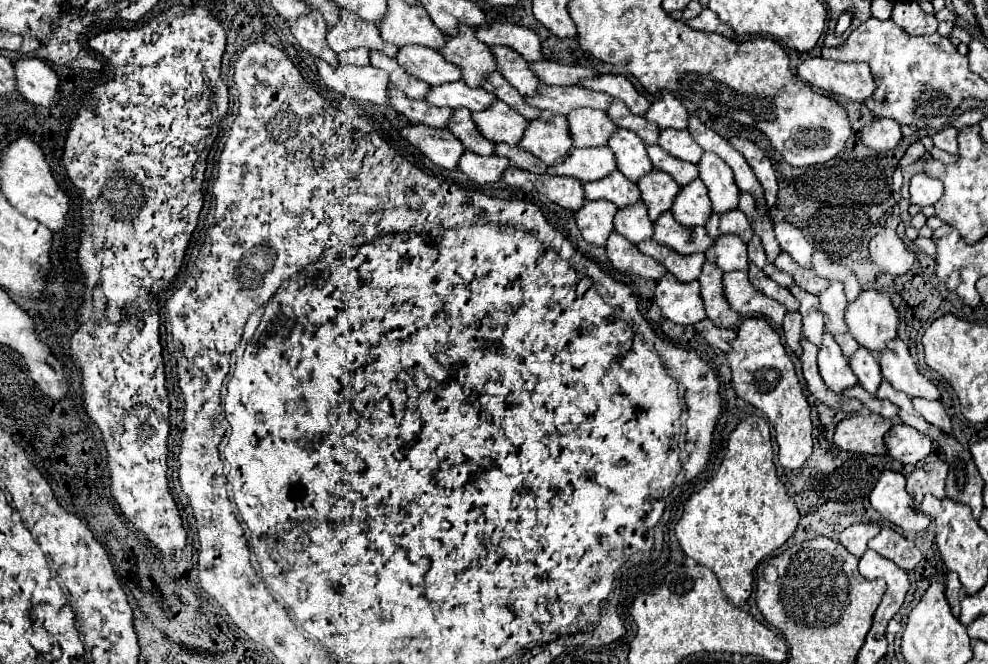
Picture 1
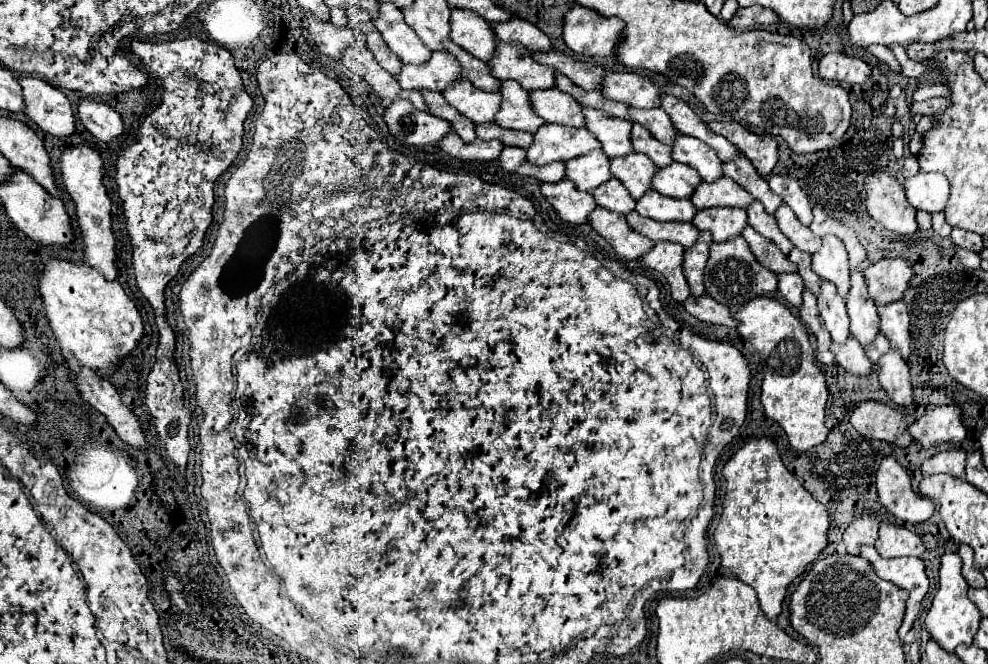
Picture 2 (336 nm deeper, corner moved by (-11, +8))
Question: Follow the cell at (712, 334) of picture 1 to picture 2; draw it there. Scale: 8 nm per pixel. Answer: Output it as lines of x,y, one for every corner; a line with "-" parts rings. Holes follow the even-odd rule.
690,295
690,297
684,301
684,309
686,309
692,317
696,317
696,319
700,319
700,321
704,321
704,323
726,325
726,327
736,327
736,325
738,325
738,323
734,321
730,309
728,309
726,305
714,301
710,295
702,295
702,297
698,297
698,299

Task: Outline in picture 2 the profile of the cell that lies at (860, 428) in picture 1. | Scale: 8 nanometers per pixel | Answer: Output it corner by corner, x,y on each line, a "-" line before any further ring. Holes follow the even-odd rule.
878,401
860,403
850,417
852,427
860,435
870,437
870,439
882,439
898,447
908,447
912,443
908,425
914,421
916,421
914,415
900,413

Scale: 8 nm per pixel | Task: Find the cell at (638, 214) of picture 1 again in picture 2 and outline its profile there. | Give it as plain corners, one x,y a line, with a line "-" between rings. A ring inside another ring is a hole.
618,179
606,181
592,195
600,207
616,211
620,215
628,215
628,211
634,211
636,207
636,201
632,199
632,195
628,195
628,189

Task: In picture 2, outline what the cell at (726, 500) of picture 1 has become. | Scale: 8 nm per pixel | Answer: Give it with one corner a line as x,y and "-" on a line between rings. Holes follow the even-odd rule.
772,437
750,439
724,465
724,511
714,531
722,567
750,585
766,617
778,617
790,581
826,547
828,511
786,469

